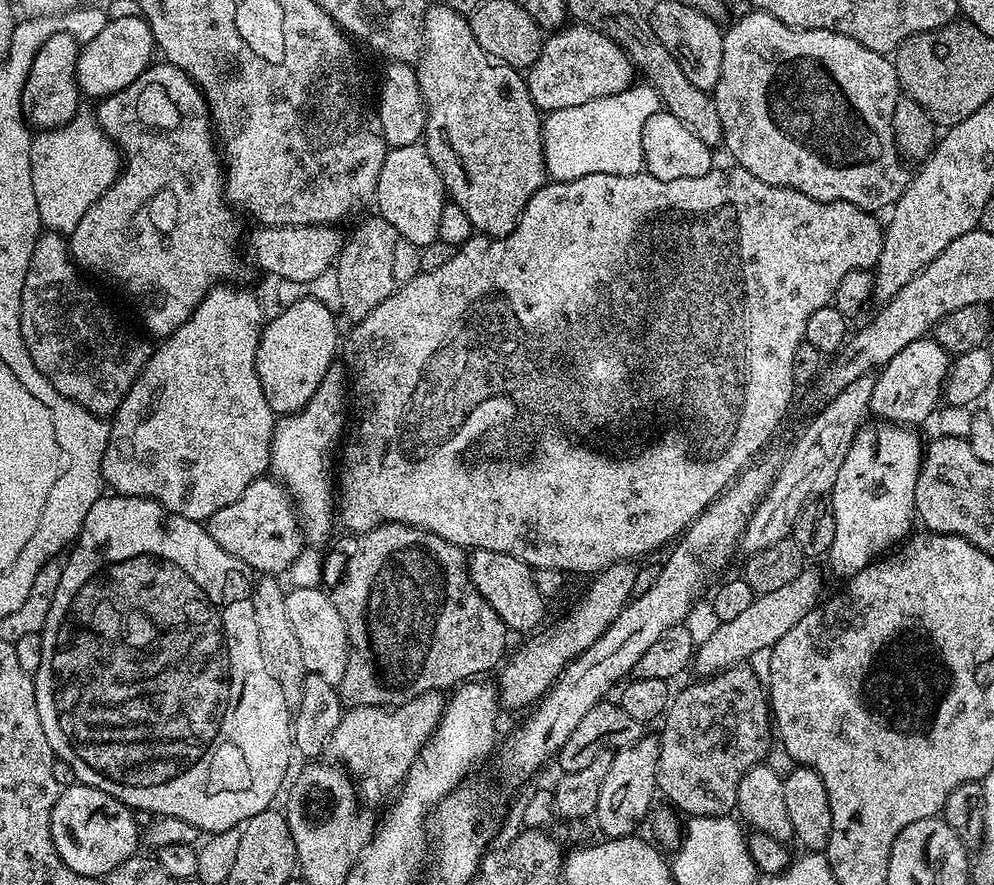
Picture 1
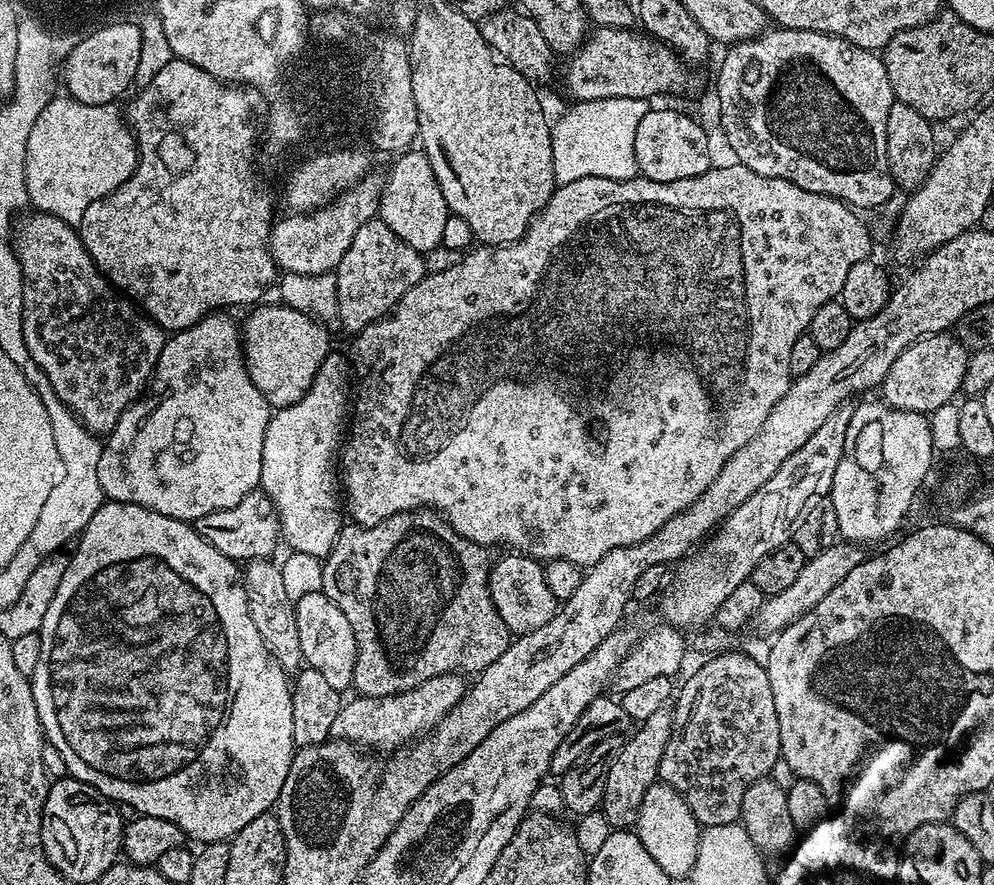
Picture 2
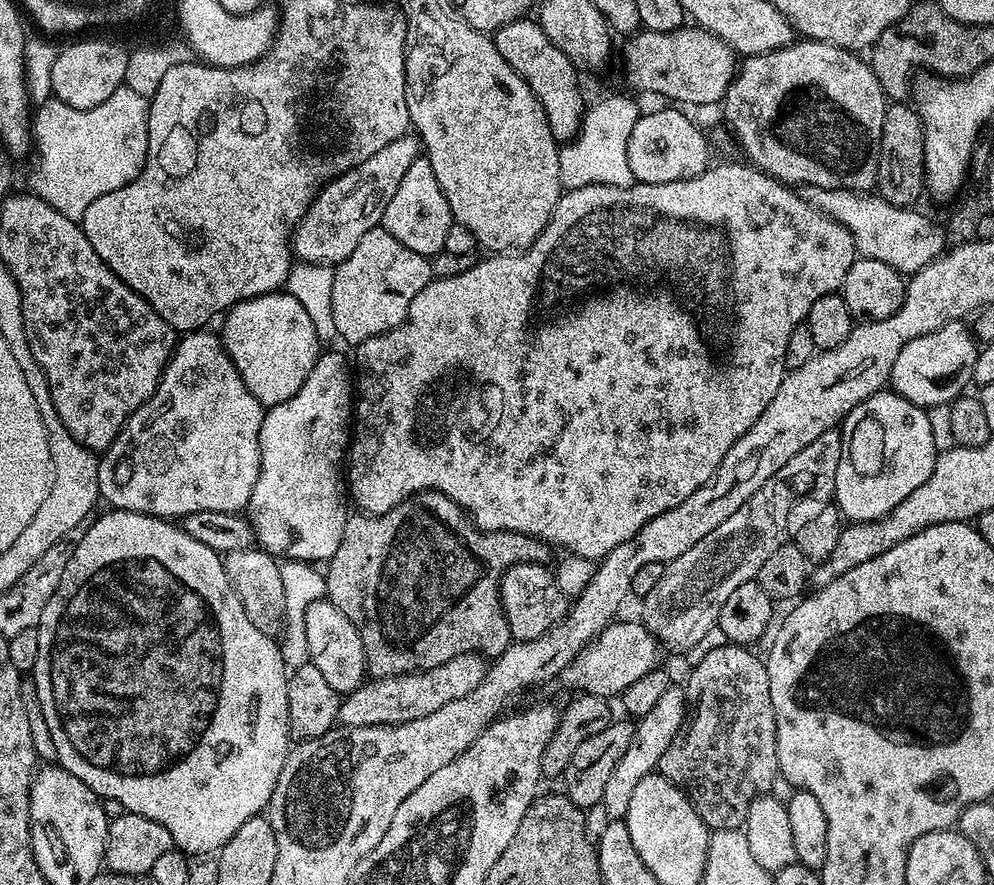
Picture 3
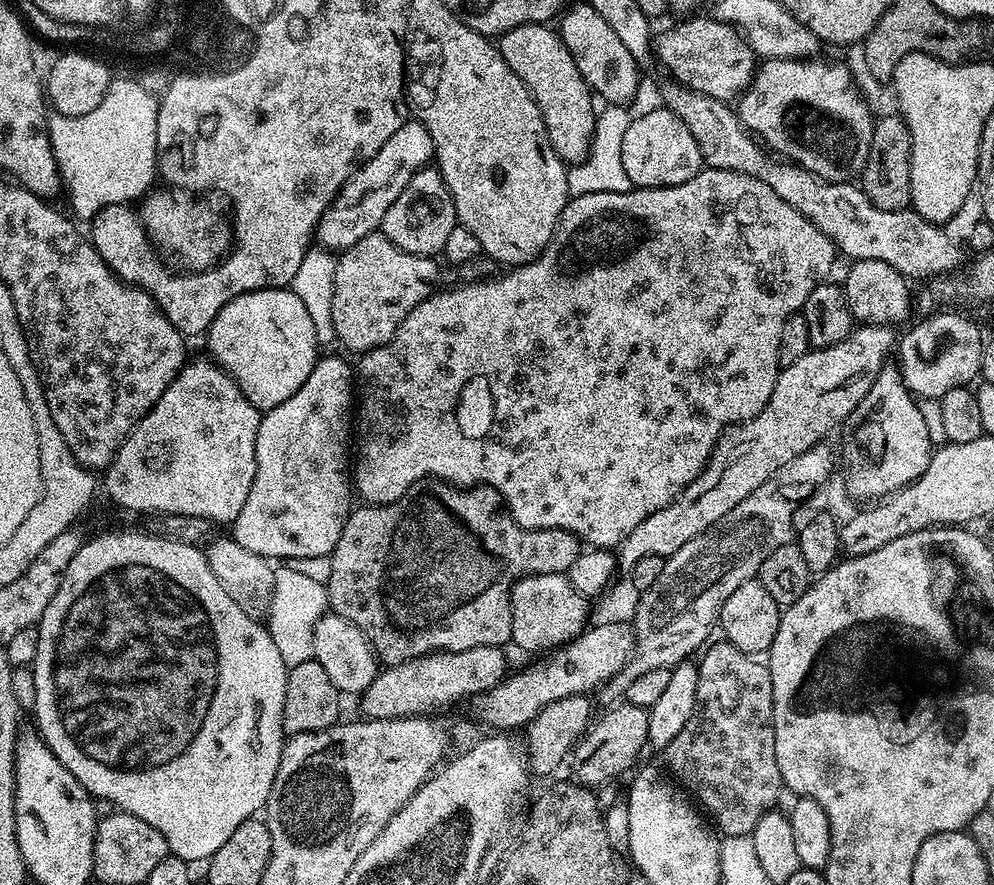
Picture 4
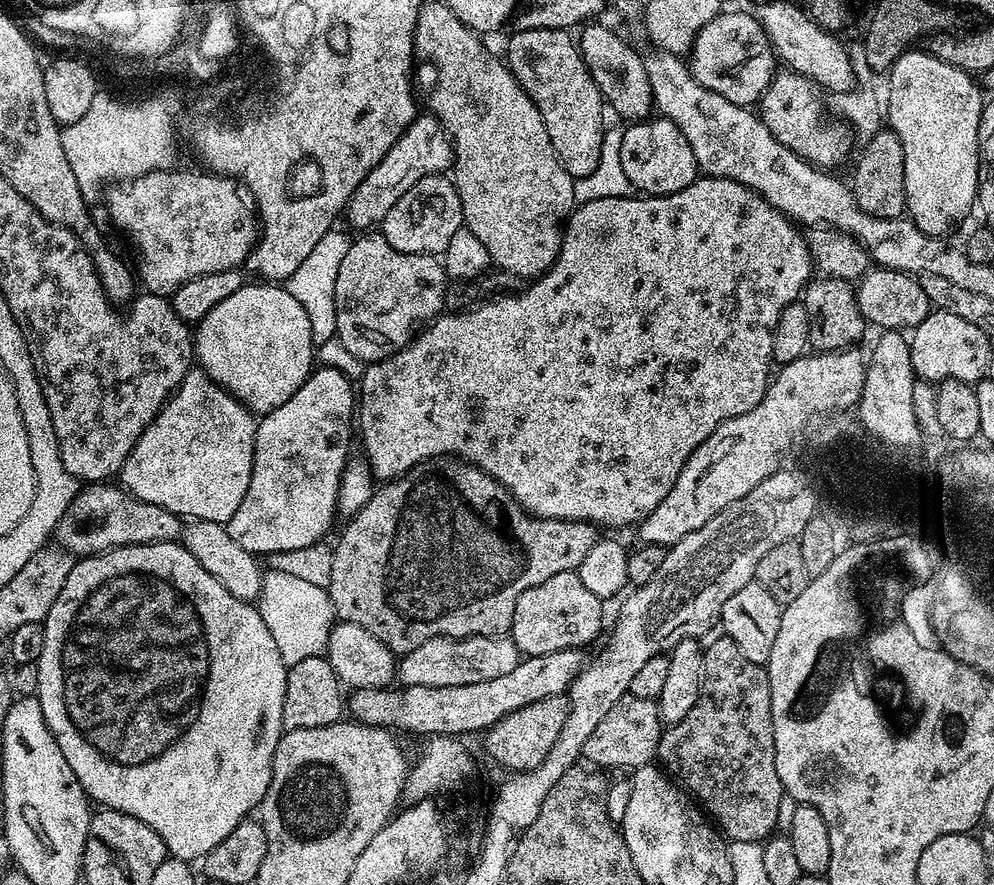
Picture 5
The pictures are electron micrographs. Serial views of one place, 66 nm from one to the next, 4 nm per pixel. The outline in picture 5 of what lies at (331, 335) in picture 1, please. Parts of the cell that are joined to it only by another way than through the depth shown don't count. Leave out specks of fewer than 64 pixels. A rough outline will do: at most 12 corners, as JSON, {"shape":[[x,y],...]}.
{"shape":[[245,282],[195,325],[194,360],[249,412],[314,371],[287,287]]}

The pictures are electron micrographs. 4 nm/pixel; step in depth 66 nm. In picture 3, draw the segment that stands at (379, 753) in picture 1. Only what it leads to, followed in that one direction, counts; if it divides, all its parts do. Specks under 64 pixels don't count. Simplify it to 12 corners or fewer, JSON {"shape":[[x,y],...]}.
{"shape":[[485,657],[372,678],[340,702],[339,723],[414,722],[466,698],[488,672]]}

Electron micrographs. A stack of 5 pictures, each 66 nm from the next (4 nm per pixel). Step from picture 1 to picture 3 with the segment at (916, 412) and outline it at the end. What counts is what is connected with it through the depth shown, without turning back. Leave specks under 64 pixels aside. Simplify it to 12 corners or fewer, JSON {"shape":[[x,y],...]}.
{"shape":[[959,320],[902,346],[891,391],[925,410],[972,380],[978,341]]}

